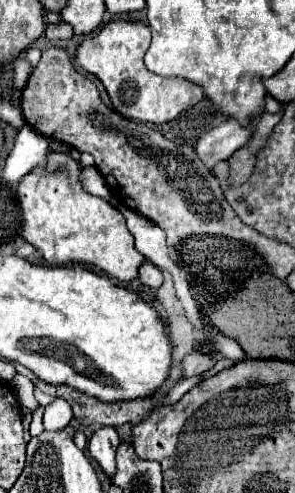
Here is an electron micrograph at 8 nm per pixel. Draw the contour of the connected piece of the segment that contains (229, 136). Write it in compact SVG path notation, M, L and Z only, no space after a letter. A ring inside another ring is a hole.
M227 119L221 125L217 125L215 129L207 131L203 137L199 137L195 151L201 157L201 161L209 169L213 169L217 165L217 161L229 159L239 147L245 145L245 141L249 141L251 129L253 129L253 125L241 127L237 121Z

